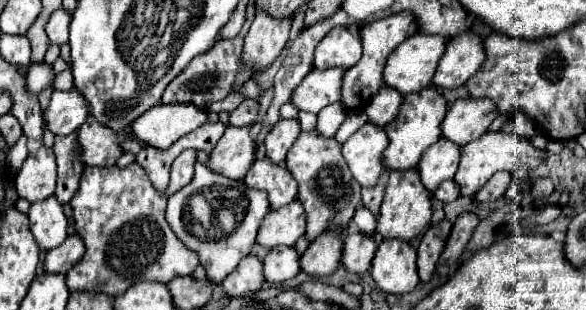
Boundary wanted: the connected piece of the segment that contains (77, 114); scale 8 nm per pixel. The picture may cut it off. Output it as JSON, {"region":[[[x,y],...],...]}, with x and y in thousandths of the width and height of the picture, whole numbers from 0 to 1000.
{"region":[[[131,287],[114,300],[94,294],[84,345],[73,358],[73,397],[90,435],[121,435],[138,397],[145,397],[152,358],[145,358],[145,319],[131,306]]]}

